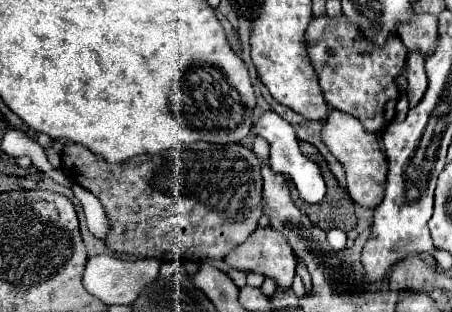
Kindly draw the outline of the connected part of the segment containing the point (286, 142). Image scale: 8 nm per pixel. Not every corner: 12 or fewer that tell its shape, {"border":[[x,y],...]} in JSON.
{"border":[[261,113],[253,135],[271,145],[275,173],[287,173],[307,203],[325,197],[319,167],[299,151],[293,127]]}

